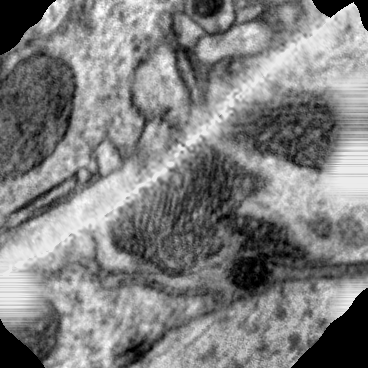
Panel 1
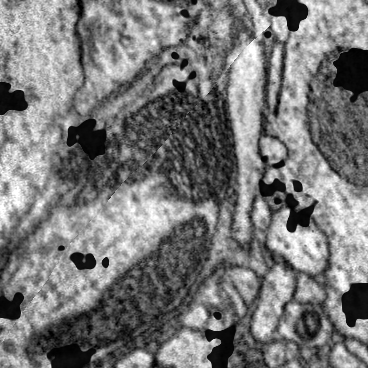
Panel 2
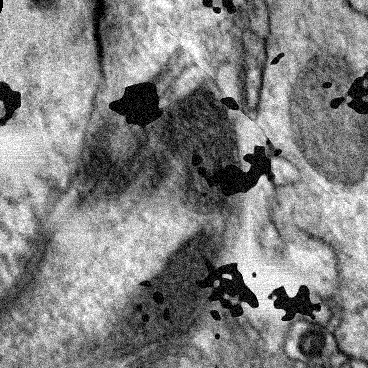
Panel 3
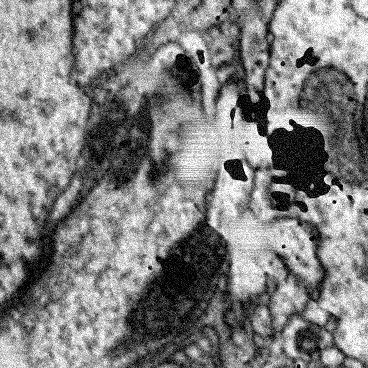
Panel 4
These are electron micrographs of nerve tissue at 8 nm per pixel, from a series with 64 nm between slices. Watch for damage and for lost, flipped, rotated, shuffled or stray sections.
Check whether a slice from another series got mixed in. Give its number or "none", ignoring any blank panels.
none

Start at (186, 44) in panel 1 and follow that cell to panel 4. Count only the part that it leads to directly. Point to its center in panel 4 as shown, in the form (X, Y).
(317, 312)

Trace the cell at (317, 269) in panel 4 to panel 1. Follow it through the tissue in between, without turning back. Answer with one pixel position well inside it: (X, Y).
(159, 90)

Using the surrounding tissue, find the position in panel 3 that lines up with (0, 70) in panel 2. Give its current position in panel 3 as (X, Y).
(20, 72)

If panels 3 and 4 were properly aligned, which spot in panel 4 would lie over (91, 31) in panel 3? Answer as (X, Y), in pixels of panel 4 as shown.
(67, 11)

